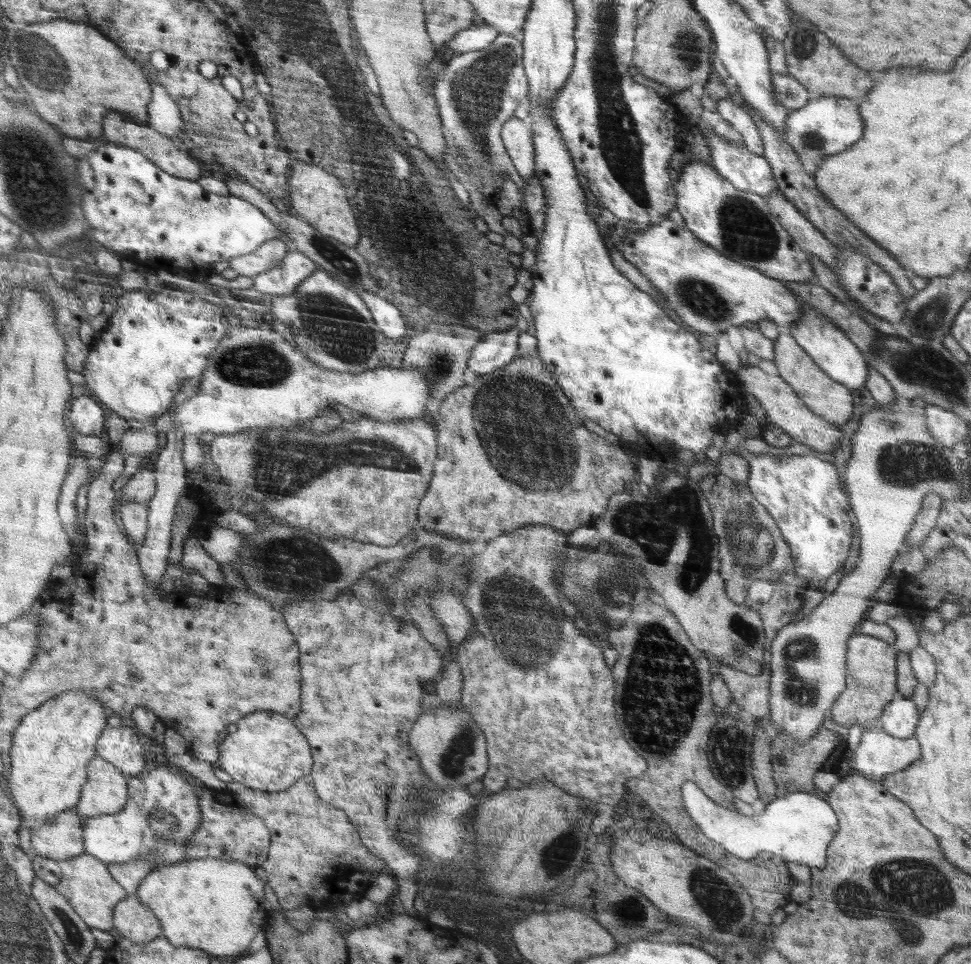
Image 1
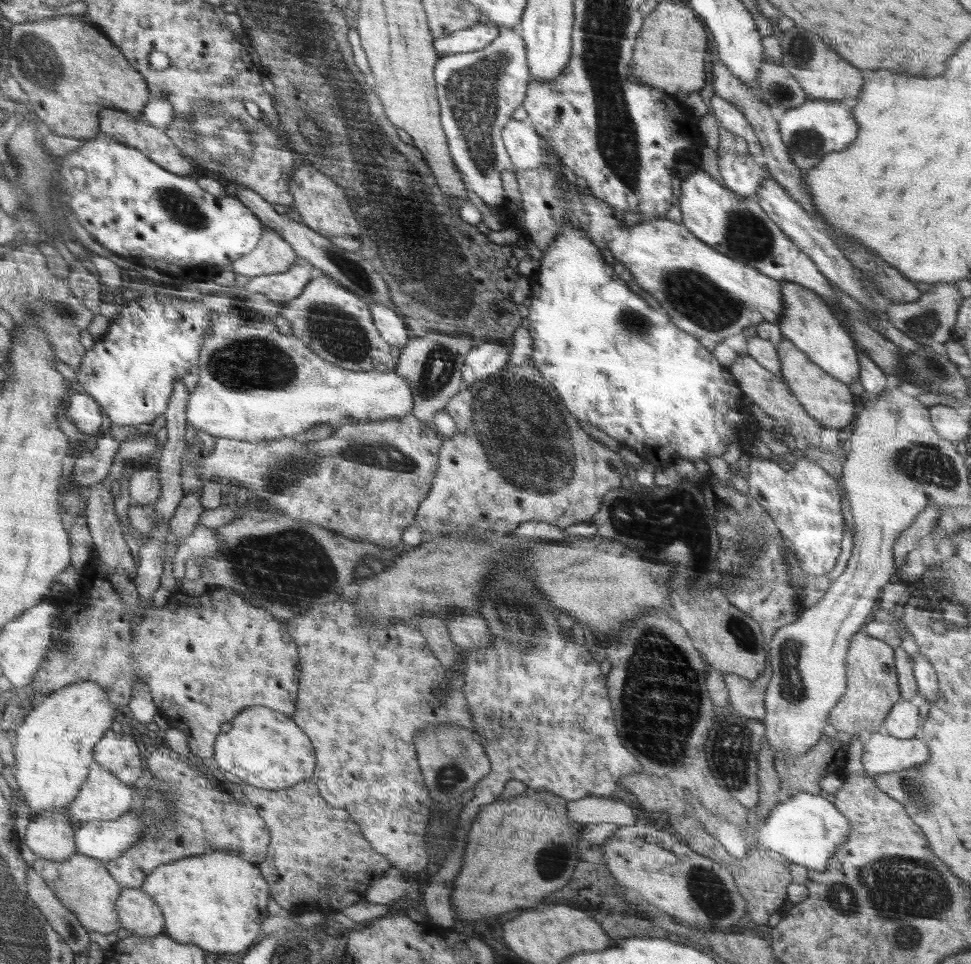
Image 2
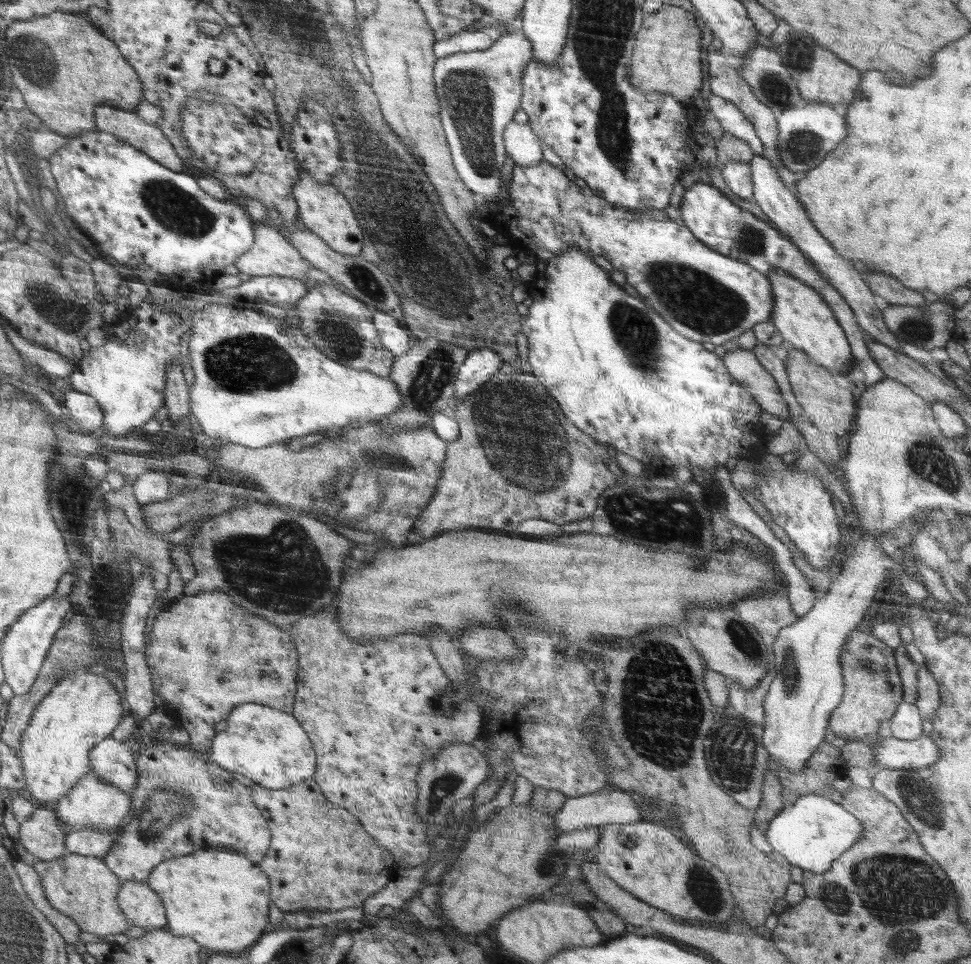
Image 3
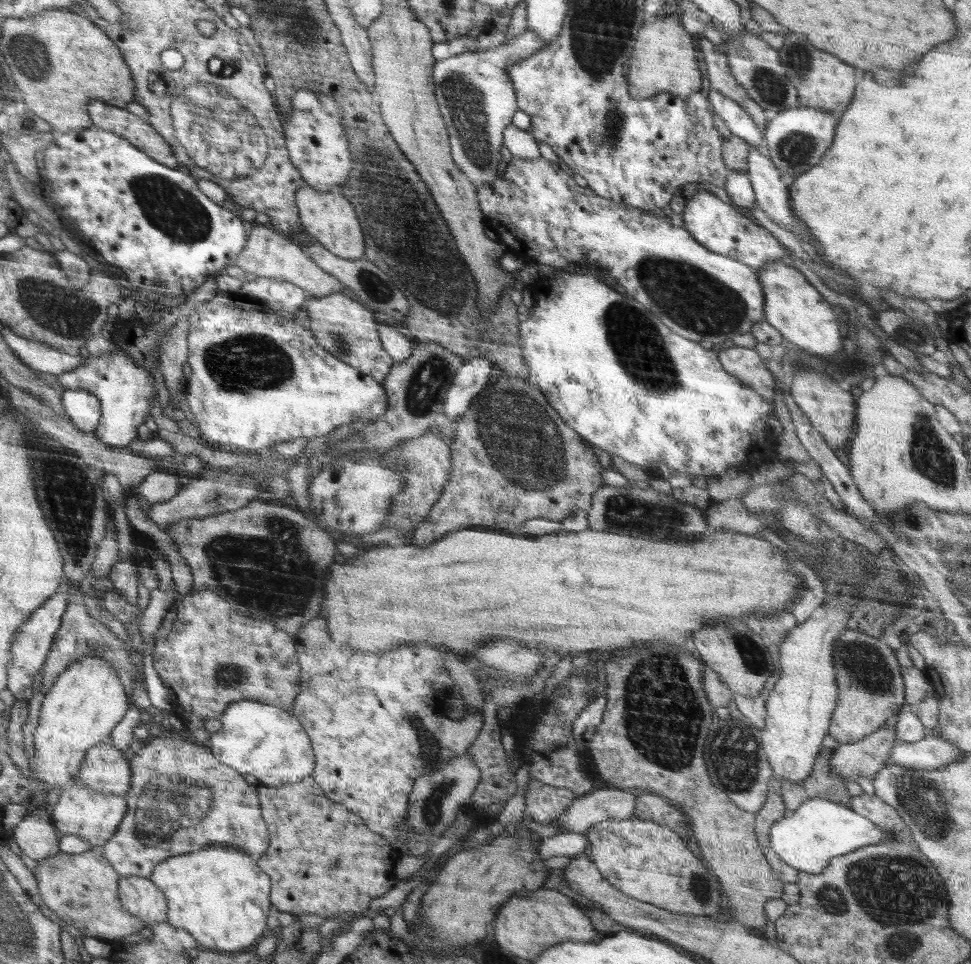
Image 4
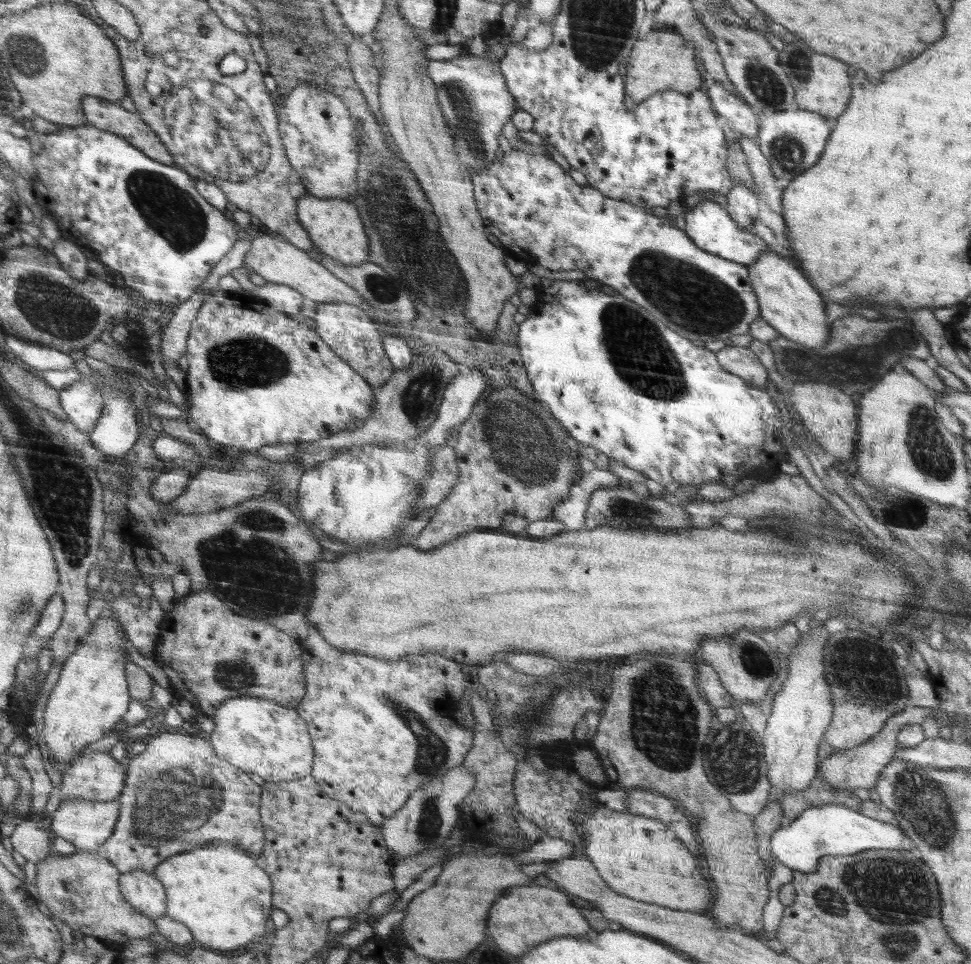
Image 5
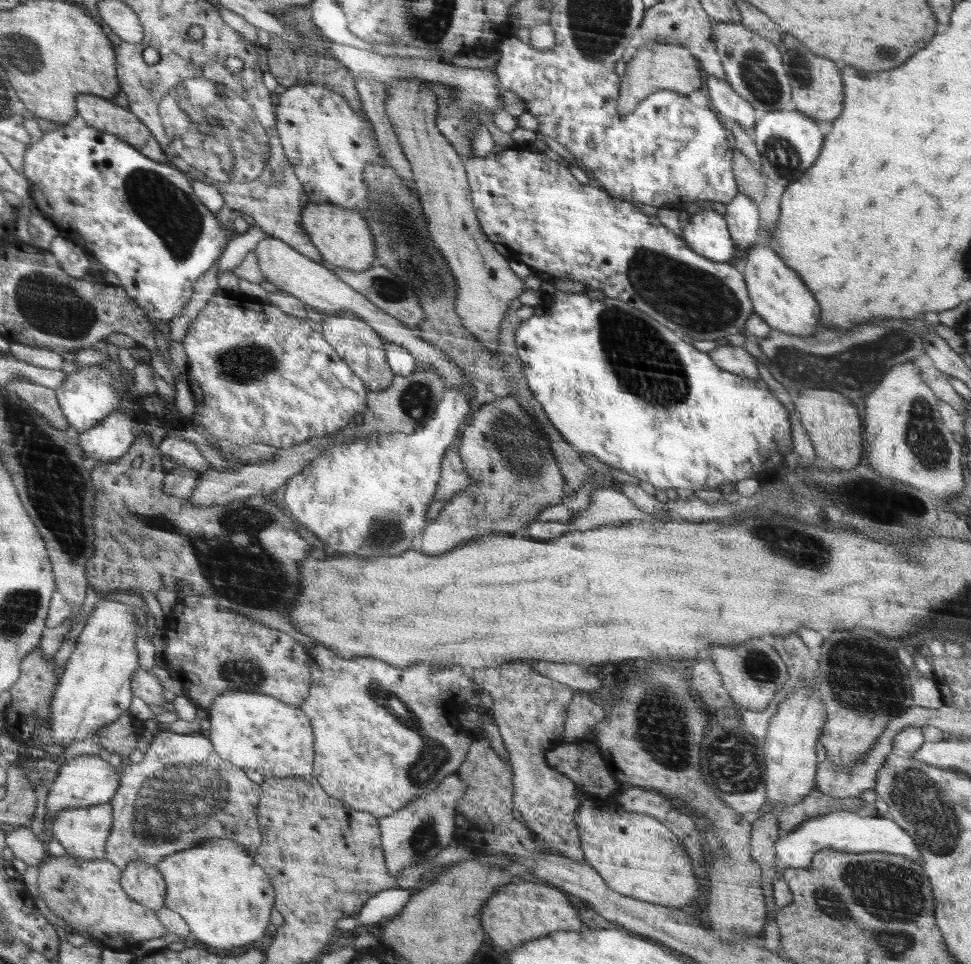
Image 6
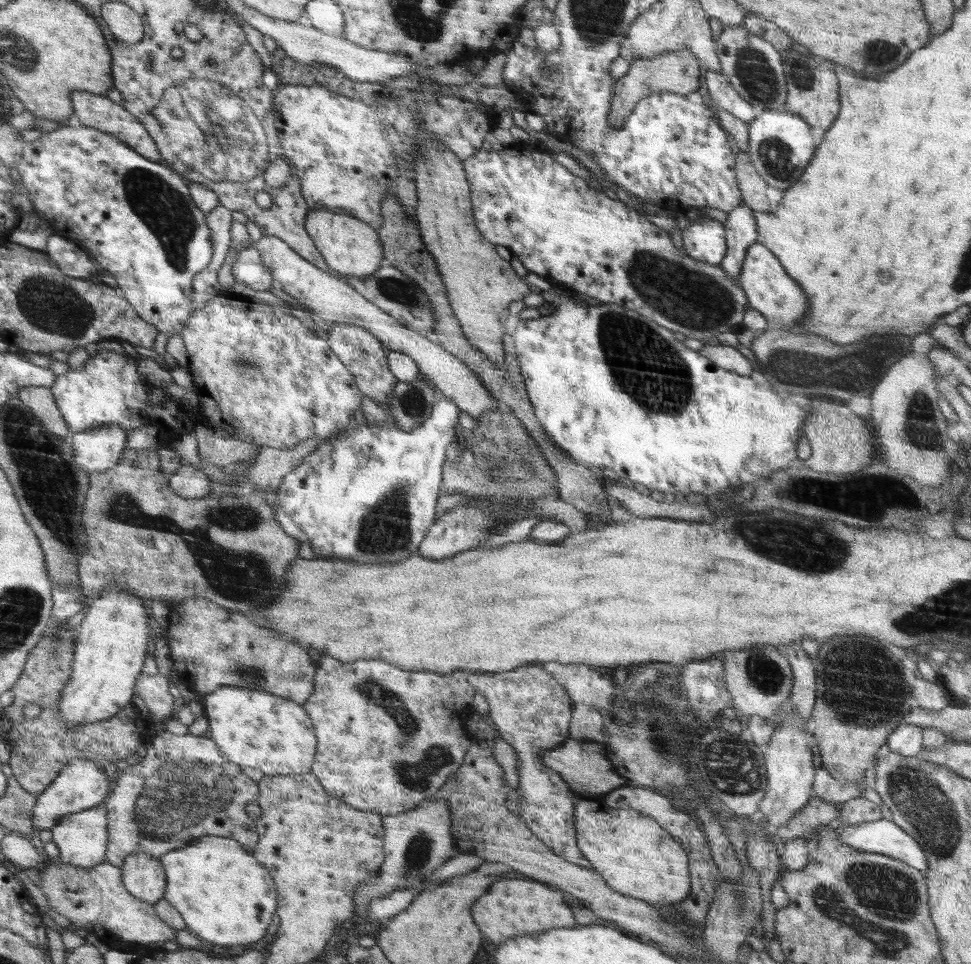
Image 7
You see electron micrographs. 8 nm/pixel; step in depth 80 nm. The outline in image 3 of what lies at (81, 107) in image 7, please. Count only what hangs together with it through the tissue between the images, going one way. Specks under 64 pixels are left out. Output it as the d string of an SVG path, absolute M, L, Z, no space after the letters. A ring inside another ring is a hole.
M96 105L94 109L96 130L115 134L165 167L184 172L178 152L155 123L141 119L132 111L116 107Z

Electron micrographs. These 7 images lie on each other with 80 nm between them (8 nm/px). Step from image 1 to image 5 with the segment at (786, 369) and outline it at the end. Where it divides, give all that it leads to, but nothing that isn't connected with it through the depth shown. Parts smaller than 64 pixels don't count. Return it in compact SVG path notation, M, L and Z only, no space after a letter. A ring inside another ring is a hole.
M816 381L796 382L792 384L789 399L791 404L801 417L803 426L809 430L816 444L825 450L827 454L832 454L834 458L848 462L856 455L856 441L858 440L856 406L852 397L848 396L835 386Z

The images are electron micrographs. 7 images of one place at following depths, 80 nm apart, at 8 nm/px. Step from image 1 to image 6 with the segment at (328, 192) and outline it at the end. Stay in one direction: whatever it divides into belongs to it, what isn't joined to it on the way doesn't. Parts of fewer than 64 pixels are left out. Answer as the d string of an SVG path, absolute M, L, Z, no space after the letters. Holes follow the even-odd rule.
M309 202L309 205L304 207L302 218L303 227L319 249L327 266L339 266L360 272L375 264L375 237L367 225L367 220L358 210L326 202Z

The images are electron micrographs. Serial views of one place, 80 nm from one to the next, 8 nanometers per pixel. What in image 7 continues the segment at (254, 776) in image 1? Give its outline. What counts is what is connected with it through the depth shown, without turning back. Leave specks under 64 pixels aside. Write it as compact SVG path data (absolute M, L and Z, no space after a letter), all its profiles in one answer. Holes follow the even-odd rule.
M221 686L201 703L209 719L208 736L238 766L258 769L270 776L311 772L318 738L310 714L300 703L268 691L237 686Z

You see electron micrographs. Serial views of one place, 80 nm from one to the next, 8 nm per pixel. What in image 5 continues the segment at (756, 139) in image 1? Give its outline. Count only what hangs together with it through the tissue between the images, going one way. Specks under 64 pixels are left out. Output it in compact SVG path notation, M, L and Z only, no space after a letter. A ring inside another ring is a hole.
M715 82L710 84L707 94L712 108L731 125L734 132L756 140L760 125L758 115L744 99Z

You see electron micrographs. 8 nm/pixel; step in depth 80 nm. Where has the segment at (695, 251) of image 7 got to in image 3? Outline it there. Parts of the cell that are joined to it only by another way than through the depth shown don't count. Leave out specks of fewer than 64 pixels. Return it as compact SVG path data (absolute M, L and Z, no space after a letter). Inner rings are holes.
M702 181L685 189L679 210L688 230L691 230L696 238L706 243L712 250L719 251L720 254L728 255L730 258L739 259L740 262L748 263L766 276L770 271L776 269L790 273L793 277L802 280L804 284L808 284L810 288L814 288L824 299L824 302L828 303L838 324L843 328L851 346L853 358L857 361L858 369L864 373L864 382L867 388L886 378L883 370L870 356L866 344L868 334L859 327L849 304L827 280L822 279L820 273L806 259L806 255L800 253L790 238L784 237L784 233L783 235L780 234L777 229L770 227L768 223L752 215L750 211L732 203L714 185L708 185L708 183Z

